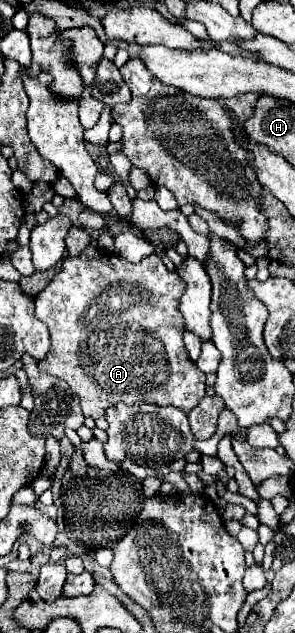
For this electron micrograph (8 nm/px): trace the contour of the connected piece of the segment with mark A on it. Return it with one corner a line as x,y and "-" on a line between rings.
87,246
77,258
65,258
61,272
35,298
35,316
51,334
49,354
39,362
39,370
65,380
79,396
83,416
93,420
103,418
105,408
117,402
177,406
189,412
205,396
205,374
187,358
183,344
185,326
179,314
181,294
183,280
167,270
157,254
131,263
117,254
101,254
97,248

